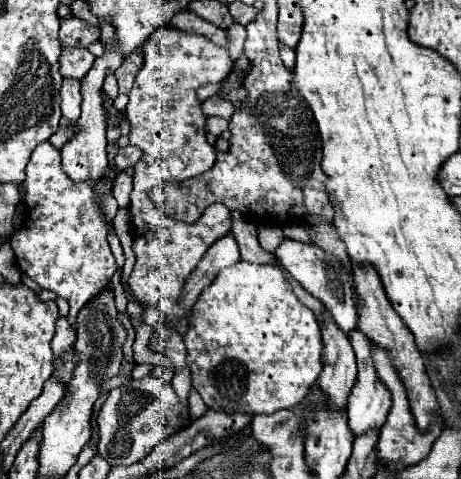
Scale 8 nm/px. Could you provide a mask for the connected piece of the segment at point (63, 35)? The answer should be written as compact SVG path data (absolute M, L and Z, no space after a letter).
M77 17L61 19L59 41L63 47L89 47L93 41L99 41L101 31L95 25L89 25Z

